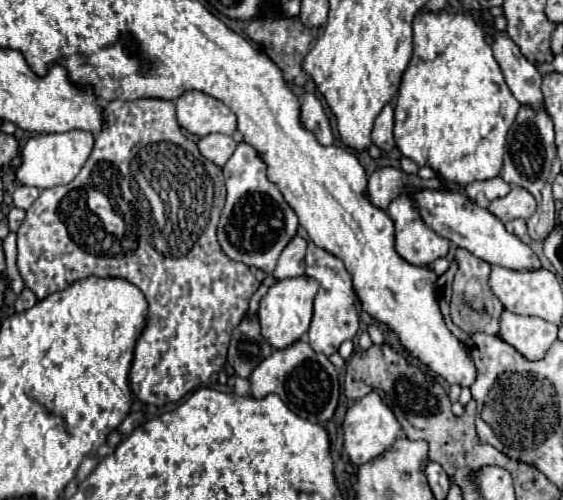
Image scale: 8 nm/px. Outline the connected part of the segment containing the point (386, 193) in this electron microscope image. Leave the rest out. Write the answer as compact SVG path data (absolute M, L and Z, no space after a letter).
M380 168L368 178L368 198L378 208L388 208L390 200L398 198L404 192L412 192L416 188L444 188L442 180L422 180L418 176L408 176L396 168Z

